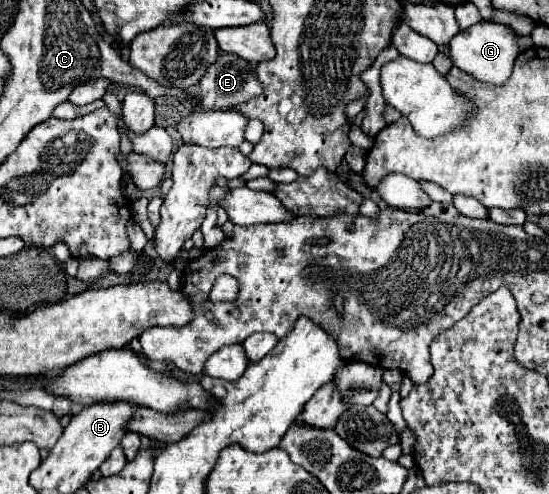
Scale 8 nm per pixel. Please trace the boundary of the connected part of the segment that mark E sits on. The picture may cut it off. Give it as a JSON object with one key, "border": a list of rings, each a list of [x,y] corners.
{"border":[[[222,52],[218,56],[218,62],[214,62],[214,66],[210,66],[210,70],[206,70],[206,74],[196,84],[190,114],[214,112],[214,110],[230,110],[230,108],[236,108],[242,102],[248,102],[250,98],[260,96],[264,86],[262,86],[262,82],[258,82],[254,70],[256,70],[254,62],[246,62],[244,58],[238,58],[236,54]]]}

